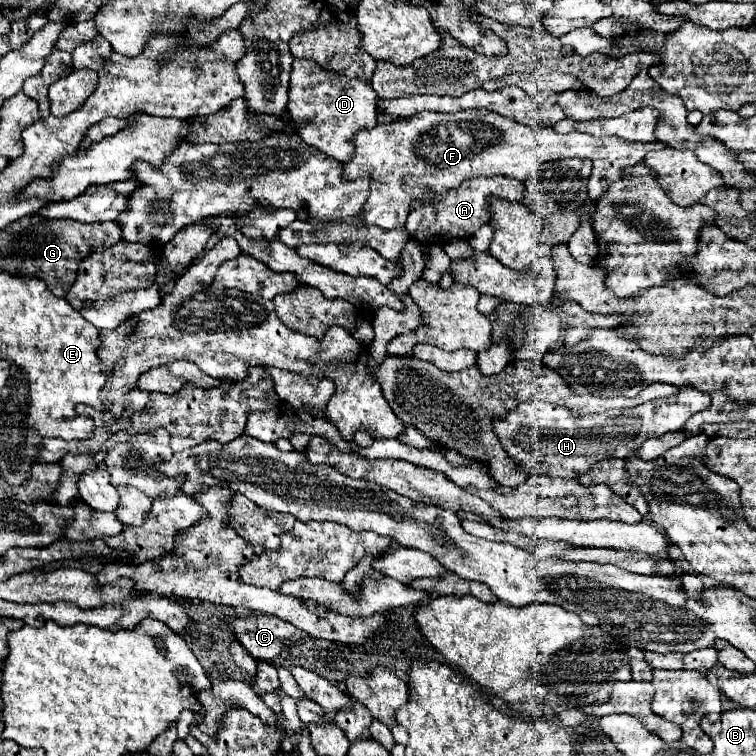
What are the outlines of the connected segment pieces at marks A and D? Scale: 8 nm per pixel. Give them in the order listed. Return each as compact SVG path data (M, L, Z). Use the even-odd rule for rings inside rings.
M493 176L493 178L469 178L465 180L457 190L447 190L445 198L441 200L413 200L413 208L411 214L407 218L407 232L411 234L411 238L419 244L447 244L447 240L453 238L465 238L469 240L477 228L481 228L489 218L489 198L501 198L507 202L523 202L523 194L525 194L525 184L519 180L511 180L509 176Z
M293 60L287 110L295 122L305 122L297 134L309 146L339 162L351 160L355 132L361 128L373 128L377 124L375 100L375 90L371 90L363 80L343 76L341 72L327 72L327 68L319 68L315 60Z

